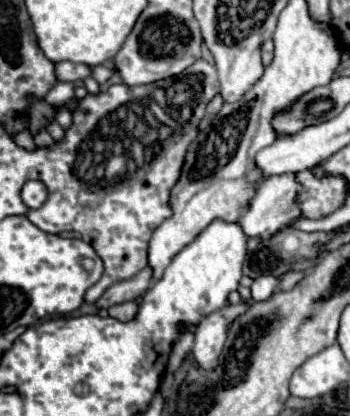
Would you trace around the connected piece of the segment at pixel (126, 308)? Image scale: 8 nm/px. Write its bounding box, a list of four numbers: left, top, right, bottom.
[108,300,138,320]

